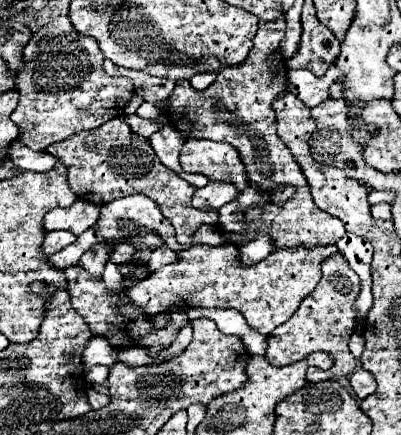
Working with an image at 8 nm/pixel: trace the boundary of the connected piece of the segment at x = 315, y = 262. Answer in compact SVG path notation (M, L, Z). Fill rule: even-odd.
M221 244L221 246L191 246L183 252L179 252L179 262L163 266L155 270L151 276L137 280L133 286L127 288L127 298L131 300L133 306L141 308L143 314L161 314L161 312L177 312L177 310L189 310L195 306L203 308L235 308L239 310L247 324L253 326L257 332L269 336L271 330L283 322L287 322L297 306L301 304L303 298L307 298L315 286L319 284L321 278L321 268L319 264L335 254L337 246L315 246L315 248L305 248L305 246L293 246L293 248L277 248L271 252L267 258L263 258L259 264L243 264L239 256L237 244Z

